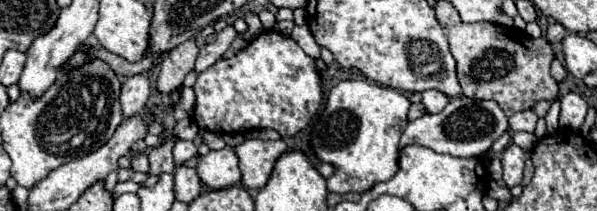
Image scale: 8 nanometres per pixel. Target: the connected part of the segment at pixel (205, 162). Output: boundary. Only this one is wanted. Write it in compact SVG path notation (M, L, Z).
M224 147L220 151L210 151L208 155L202 155L196 171L202 183L214 191L236 185L242 179L238 169L238 157L232 147Z

